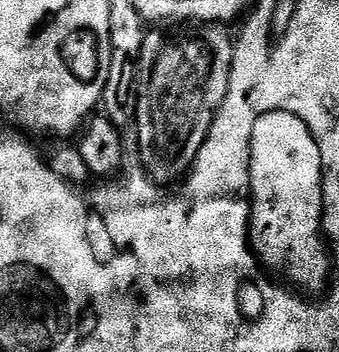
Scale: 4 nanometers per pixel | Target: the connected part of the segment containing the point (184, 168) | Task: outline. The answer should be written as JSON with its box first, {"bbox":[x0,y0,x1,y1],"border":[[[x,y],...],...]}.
{"bbox":[134,22,234,184],"border":[[[218,22],[168,25],[172,26],[164,26],[161,30],[149,29],[145,33],[140,53],[138,101],[134,119],[136,142],[140,145],[139,163],[157,184],[179,183],[192,169],[202,144],[208,138],[216,113],[226,100],[234,49],[234,38],[228,35],[227,25]]]}

